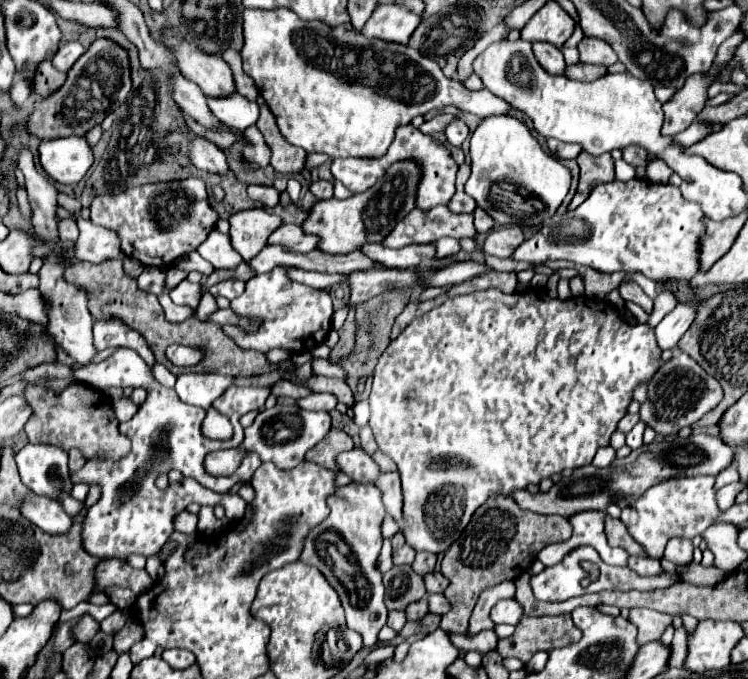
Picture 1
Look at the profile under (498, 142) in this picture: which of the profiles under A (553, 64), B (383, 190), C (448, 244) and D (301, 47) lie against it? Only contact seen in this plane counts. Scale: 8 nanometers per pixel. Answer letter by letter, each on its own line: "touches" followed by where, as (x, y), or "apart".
A: apart
B: apart
C: apart
D: touches (497, 114)

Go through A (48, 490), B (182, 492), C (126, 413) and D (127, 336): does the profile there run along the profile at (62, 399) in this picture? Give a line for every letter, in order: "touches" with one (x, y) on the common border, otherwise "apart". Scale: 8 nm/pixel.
A: touches (50, 444)
B: touches (122, 455)
C: touches (113, 412)
D: apart

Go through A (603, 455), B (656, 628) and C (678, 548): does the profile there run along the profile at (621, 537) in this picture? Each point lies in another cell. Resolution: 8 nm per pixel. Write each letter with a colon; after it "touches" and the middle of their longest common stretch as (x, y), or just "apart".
A: apart
B: apart
C: apart

